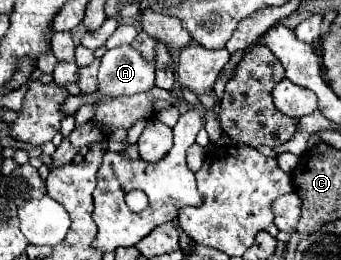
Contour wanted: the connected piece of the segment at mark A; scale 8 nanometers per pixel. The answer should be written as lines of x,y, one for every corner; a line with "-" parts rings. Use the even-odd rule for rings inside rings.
119,46
113,50
107,50
107,54
101,58
101,68
99,68
99,88
95,94
88,96
69,95
62,104
62,111
67,114
75,114
77,110
85,104
103,102
105,98
117,98
117,96
129,96
137,92
145,92
155,84
155,68
153,64
145,62
139,52
135,52
131,46

